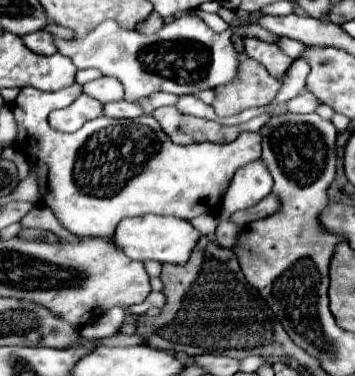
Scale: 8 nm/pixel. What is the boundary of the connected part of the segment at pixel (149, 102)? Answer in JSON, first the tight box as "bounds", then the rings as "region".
{"bounds":[137,92,179,114],"region":[[[157,92],[157,94],[151,94],[147,98],[141,98],[137,104],[145,106],[145,114],[151,114],[155,108],[159,106],[165,106],[165,104],[175,104],[178,101],[179,96],[175,94],[165,94],[165,92]]]}

